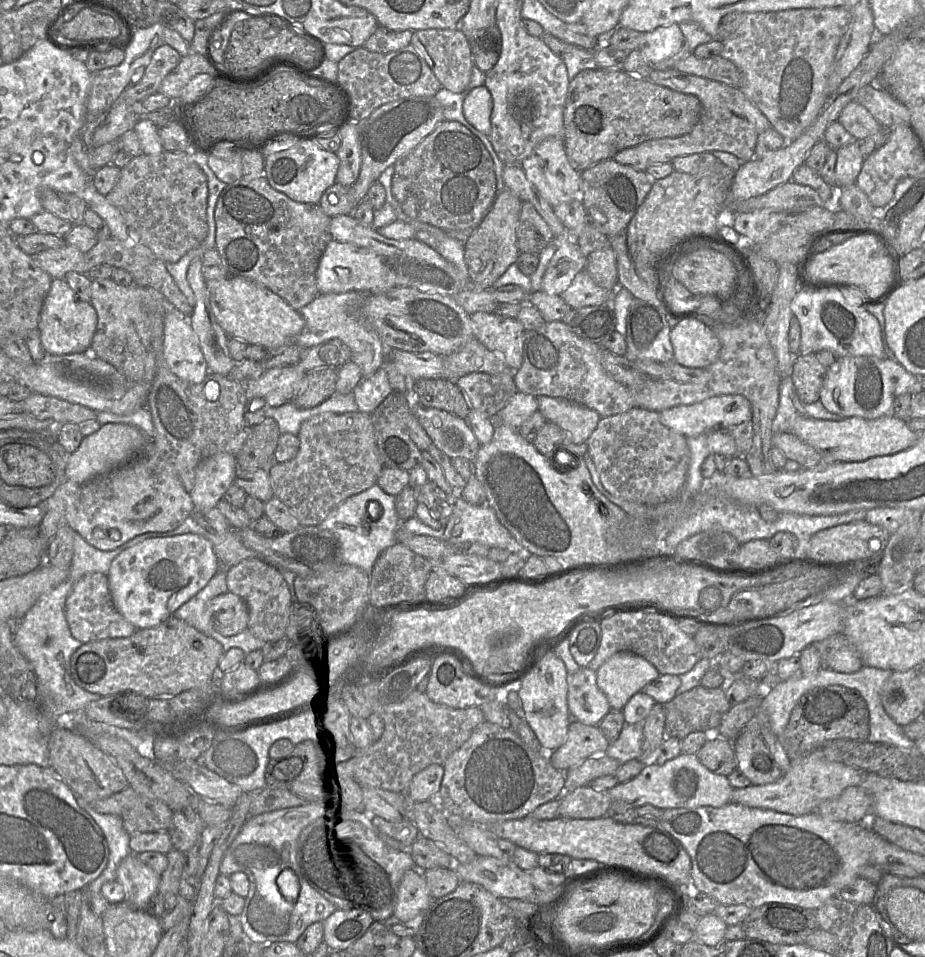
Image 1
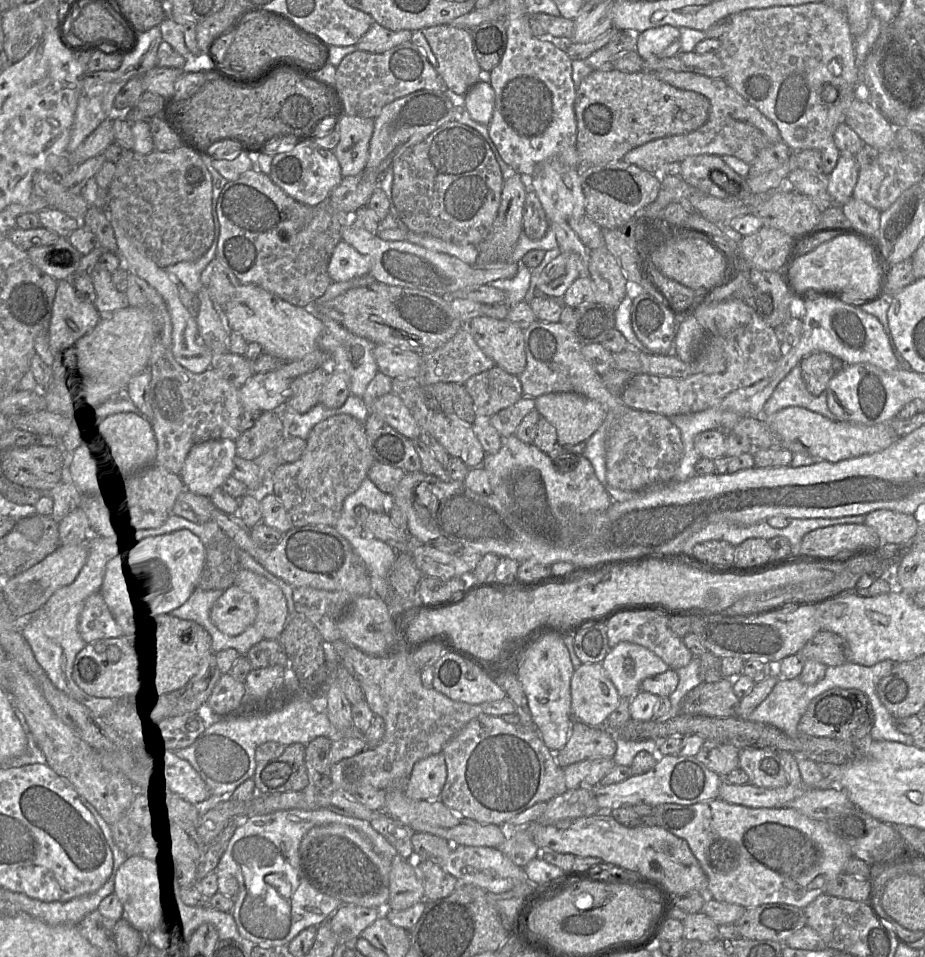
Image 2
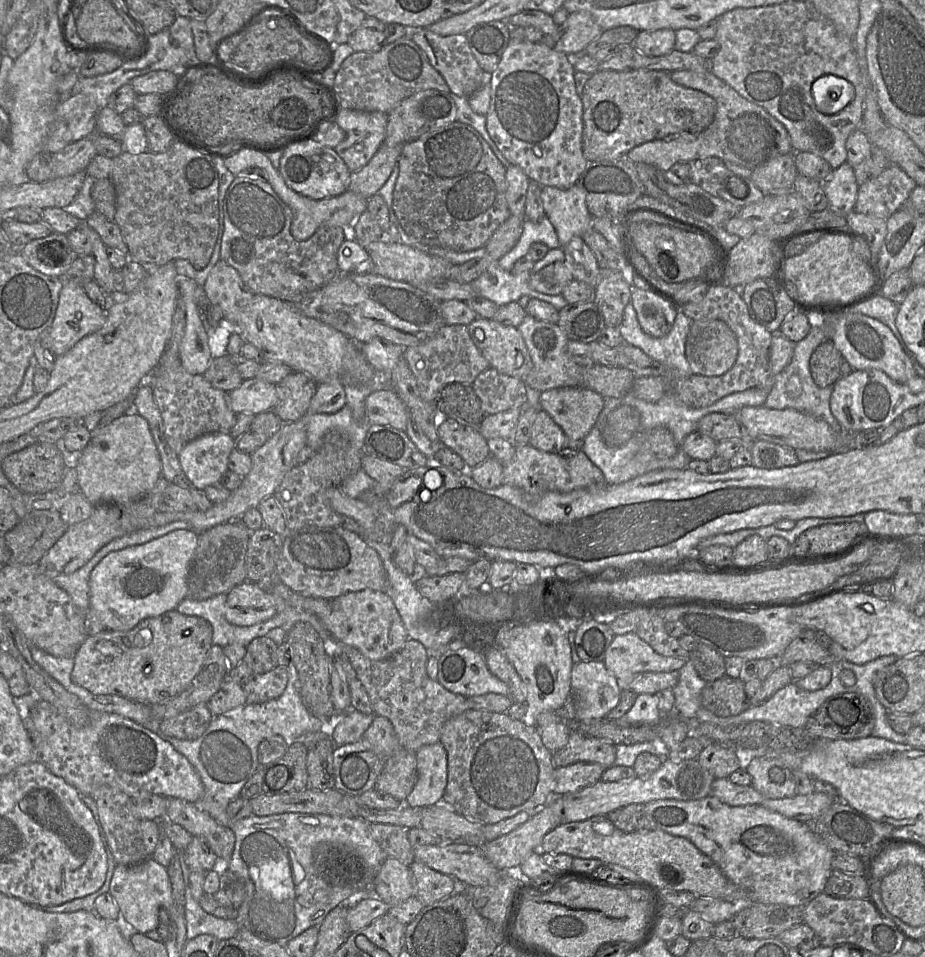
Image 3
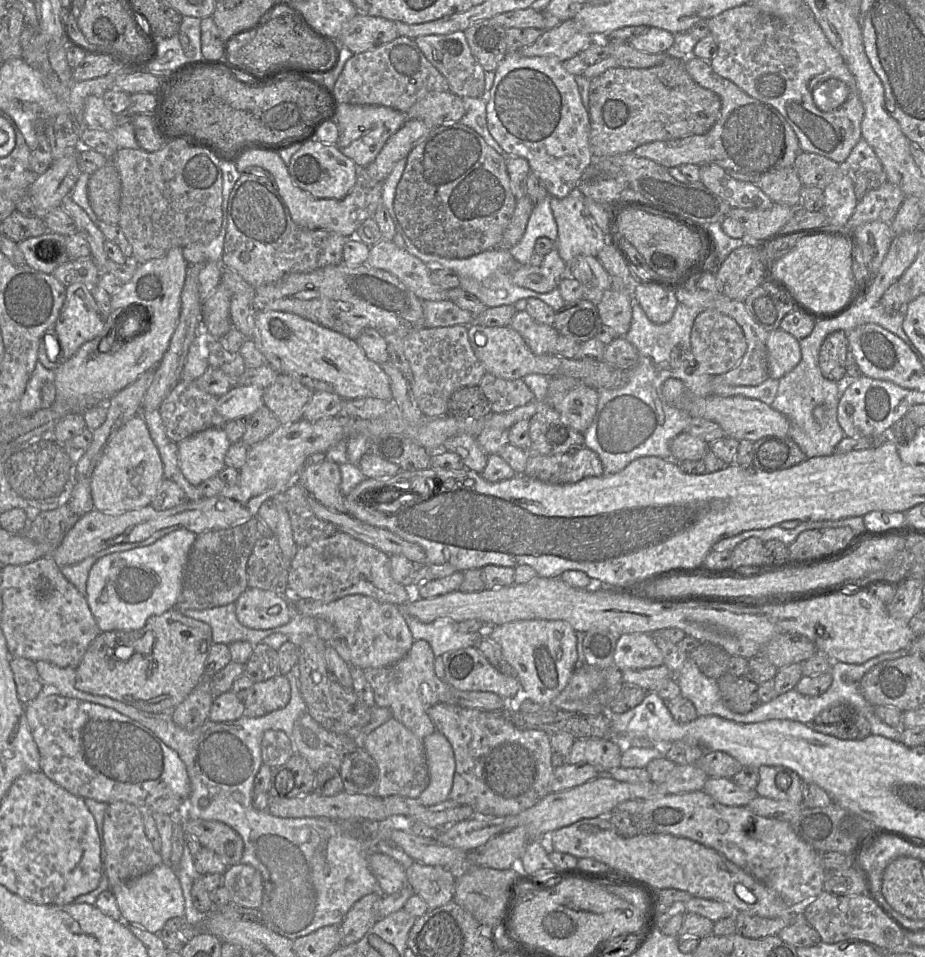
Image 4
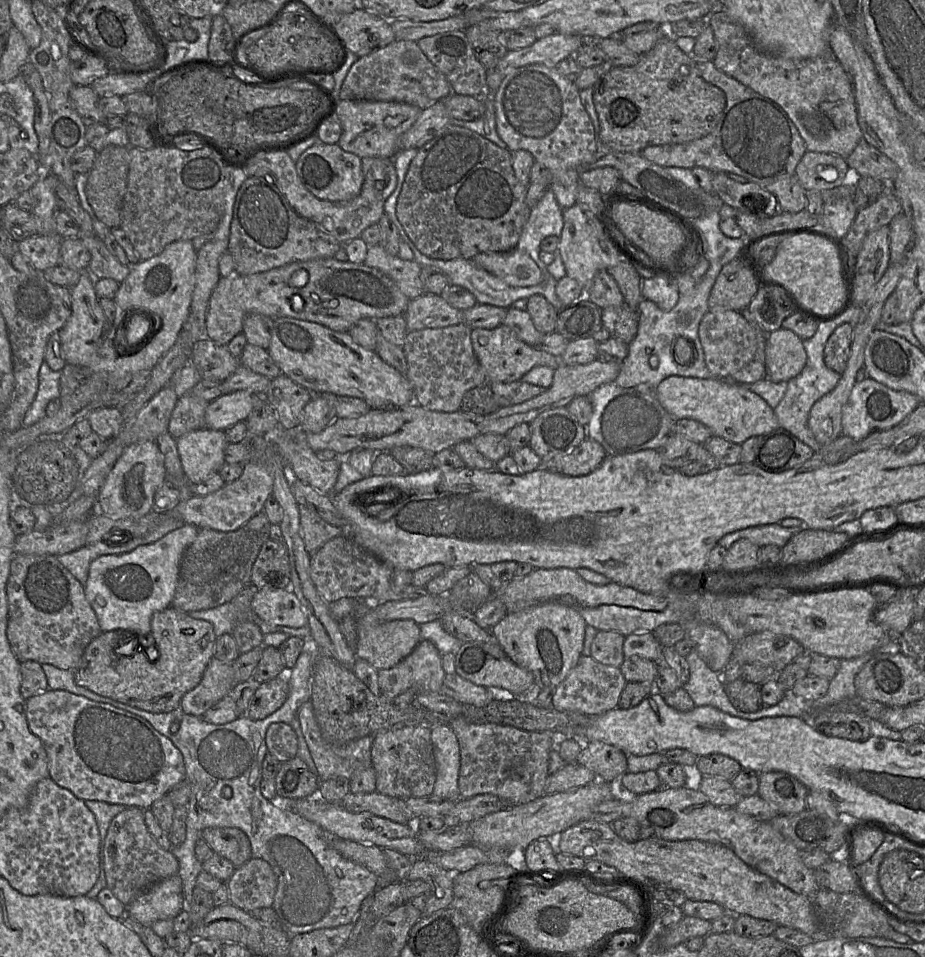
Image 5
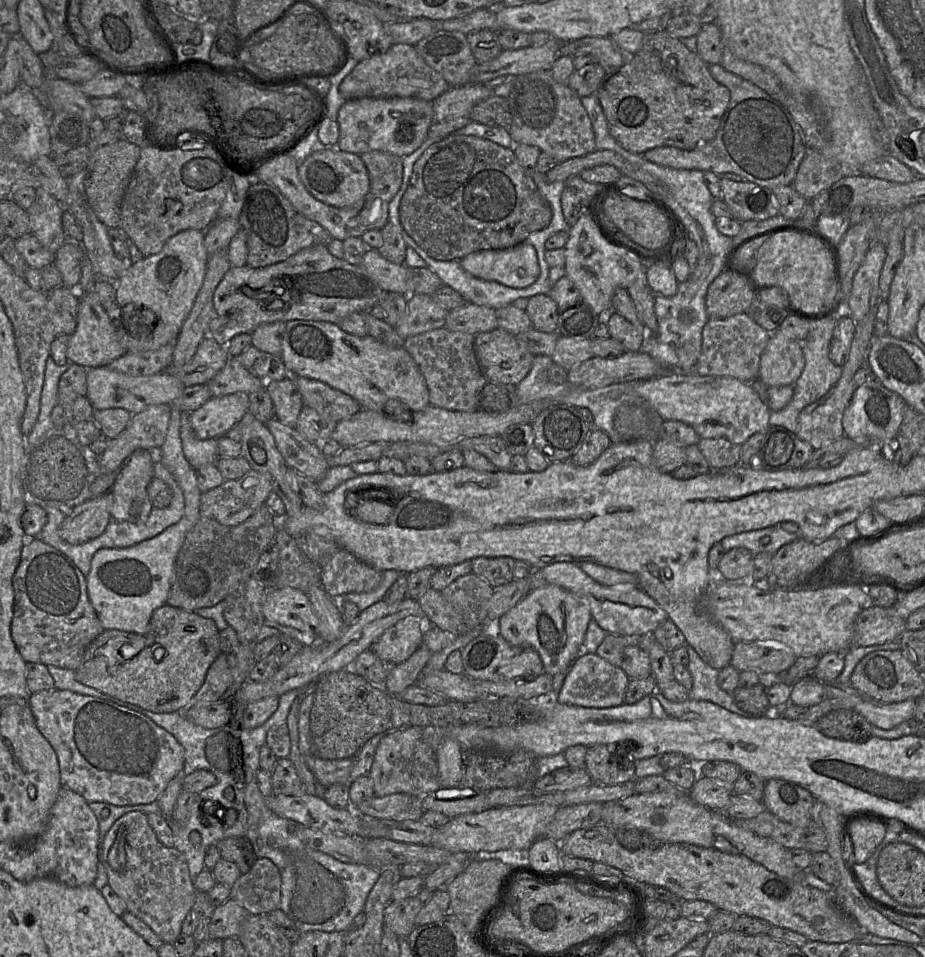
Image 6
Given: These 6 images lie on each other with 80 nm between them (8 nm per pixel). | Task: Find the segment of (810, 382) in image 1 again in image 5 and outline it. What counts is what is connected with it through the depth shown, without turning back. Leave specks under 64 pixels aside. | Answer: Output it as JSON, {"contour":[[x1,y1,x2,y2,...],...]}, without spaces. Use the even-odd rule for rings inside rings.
{"contour":[[849,323,838,326,829,336,824,348,825,365,842,375,850,356,854,327]]}

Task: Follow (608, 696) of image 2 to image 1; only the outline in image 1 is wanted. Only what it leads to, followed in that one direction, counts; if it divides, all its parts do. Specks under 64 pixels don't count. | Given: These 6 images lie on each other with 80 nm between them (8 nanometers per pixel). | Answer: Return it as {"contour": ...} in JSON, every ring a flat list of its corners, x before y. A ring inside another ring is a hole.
{"contour":[[588,667,568,675,569,712,578,722,591,726,598,726,611,710,605,694,597,686,596,678,596,671]]}

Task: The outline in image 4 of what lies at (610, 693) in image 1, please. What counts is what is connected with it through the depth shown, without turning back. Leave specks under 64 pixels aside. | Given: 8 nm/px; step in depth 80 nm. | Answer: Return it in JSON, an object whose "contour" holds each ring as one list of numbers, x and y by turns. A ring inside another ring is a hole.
{"contour":[[651,634,621,635,616,643,614,666,620,671,664,665,664,657]]}

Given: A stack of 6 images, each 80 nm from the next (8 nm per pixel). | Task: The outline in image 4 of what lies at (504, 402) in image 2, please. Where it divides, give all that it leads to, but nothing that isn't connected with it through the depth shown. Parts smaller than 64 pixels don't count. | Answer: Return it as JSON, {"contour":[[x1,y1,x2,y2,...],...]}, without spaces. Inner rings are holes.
{"contour":[[487,372,478,387,489,400,492,413,509,412,534,400,523,379,507,380]]}

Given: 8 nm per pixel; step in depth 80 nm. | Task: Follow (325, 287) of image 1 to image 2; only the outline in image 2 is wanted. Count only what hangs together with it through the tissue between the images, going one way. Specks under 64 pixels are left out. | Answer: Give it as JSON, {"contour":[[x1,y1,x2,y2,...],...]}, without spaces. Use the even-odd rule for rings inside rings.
{"contour":[[340,241,328,264,328,274,332,282,345,282,366,275,371,271,371,259,354,247]]}

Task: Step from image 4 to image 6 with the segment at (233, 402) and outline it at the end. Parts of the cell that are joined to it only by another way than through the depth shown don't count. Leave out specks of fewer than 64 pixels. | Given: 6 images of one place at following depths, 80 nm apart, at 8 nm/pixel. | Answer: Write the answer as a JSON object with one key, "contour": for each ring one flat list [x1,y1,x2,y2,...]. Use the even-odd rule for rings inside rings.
{"contour":[[249,394,212,397,189,414,189,422,199,439,217,439,239,424,248,411]]}

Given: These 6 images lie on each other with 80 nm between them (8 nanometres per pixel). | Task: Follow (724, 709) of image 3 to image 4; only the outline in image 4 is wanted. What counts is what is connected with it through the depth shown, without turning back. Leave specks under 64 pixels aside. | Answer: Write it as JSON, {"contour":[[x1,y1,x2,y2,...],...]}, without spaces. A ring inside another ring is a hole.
{"contour":[[725,673,717,682,723,704,734,713,746,714,762,704,757,693,758,685,744,677,734,677]]}

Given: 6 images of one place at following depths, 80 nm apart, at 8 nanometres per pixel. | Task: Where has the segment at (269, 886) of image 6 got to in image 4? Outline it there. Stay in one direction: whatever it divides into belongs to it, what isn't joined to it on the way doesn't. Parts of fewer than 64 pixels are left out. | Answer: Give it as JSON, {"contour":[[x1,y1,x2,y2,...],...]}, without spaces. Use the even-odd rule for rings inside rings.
{"contour":[[235,864,223,874,222,885,230,893,231,903,259,909,263,898,261,873,251,865]]}

